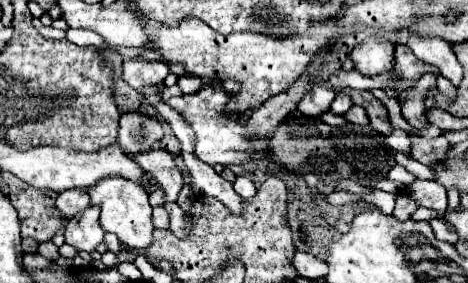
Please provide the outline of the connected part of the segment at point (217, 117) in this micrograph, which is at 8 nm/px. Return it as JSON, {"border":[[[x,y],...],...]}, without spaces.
{"border":[[[172,86],[172,88],[166,88],[164,94],[160,94],[160,98],[164,98],[164,102],[168,102],[168,106],[172,106],[174,110],[180,110],[180,114],[184,114],[184,120],[190,122],[194,134],[196,134],[196,158],[200,158],[202,162],[210,164],[210,166],[216,166],[216,164],[222,164],[222,166],[228,166],[228,164],[242,164],[246,160],[252,158],[254,152],[266,152],[268,150],[268,138],[262,138],[262,140],[248,140],[246,138],[246,132],[244,132],[244,126],[242,126],[242,120],[250,114],[246,112],[244,116],[222,116],[222,108],[226,106],[228,102],[228,94],[222,90],[222,88],[212,88],[212,86],[206,86],[194,94],[182,94],[178,86]]]}

